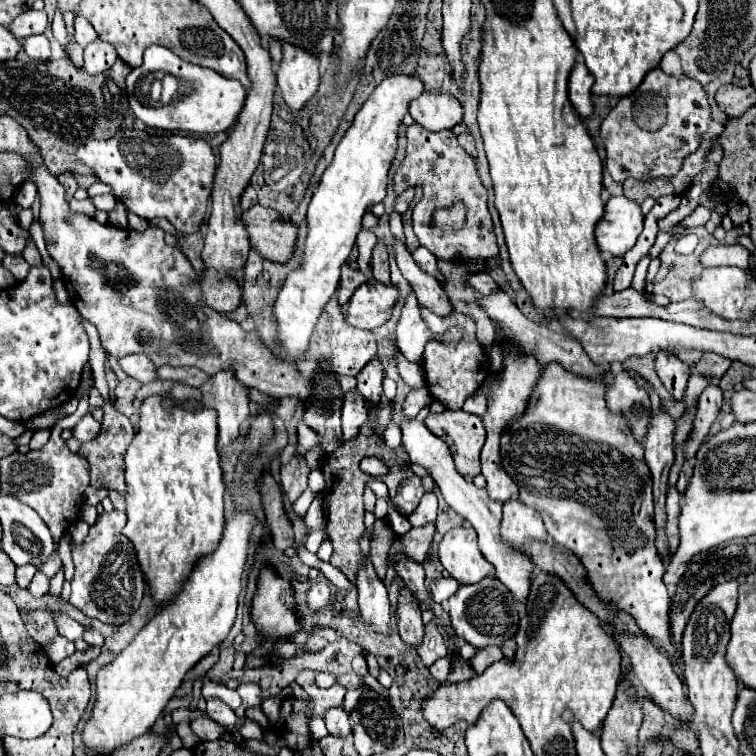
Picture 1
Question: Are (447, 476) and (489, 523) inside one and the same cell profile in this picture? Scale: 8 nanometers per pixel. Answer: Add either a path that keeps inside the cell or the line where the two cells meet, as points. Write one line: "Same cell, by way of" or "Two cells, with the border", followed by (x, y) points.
Same cell, by way of (474, 500)

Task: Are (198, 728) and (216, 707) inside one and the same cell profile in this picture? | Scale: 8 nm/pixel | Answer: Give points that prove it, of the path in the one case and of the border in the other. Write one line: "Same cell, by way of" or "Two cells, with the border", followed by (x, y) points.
Two cells, with the border (206, 717), (209, 717), (211, 720), (214, 720), (215, 722), (218, 722), (219, 724), (222, 724), (224, 727), (227, 728)

